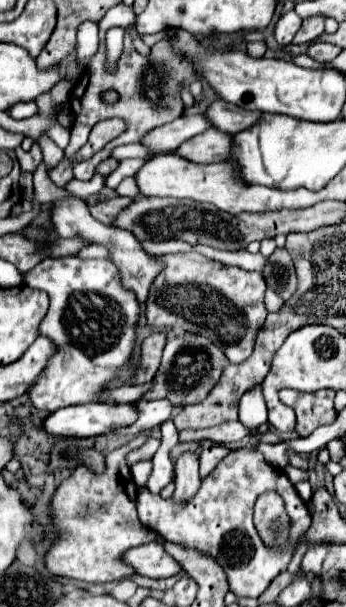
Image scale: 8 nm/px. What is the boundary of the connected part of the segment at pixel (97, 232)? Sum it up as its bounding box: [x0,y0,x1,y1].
[53,198,161,304]

